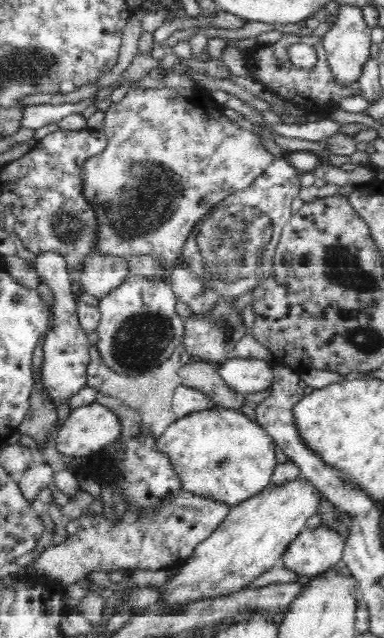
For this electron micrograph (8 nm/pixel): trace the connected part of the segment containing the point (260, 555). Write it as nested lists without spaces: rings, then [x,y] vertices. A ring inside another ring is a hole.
[[[299,477],[285,484],[269,484],[259,494],[255,494],[255,496],[231,507],[225,520],[217,526],[217,530],[213,530],[209,538],[205,538],[201,544],[195,546],[193,554],[187,558],[181,572],[175,574],[163,586],[165,604],[184,605],[188,602],[195,602],[195,600],[223,596],[223,594],[228,595],[231,592],[241,592],[243,586],[247,588],[247,584],[250,584],[251,580],[255,580],[263,572],[271,570],[275,566],[275,562],[283,556],[290,542],[293,542],[293,539],[297,538],[297,535],[307,528],[305,522],[317,514],[319,504],[321,504],[321,496],[322,494],[311,481]]]

